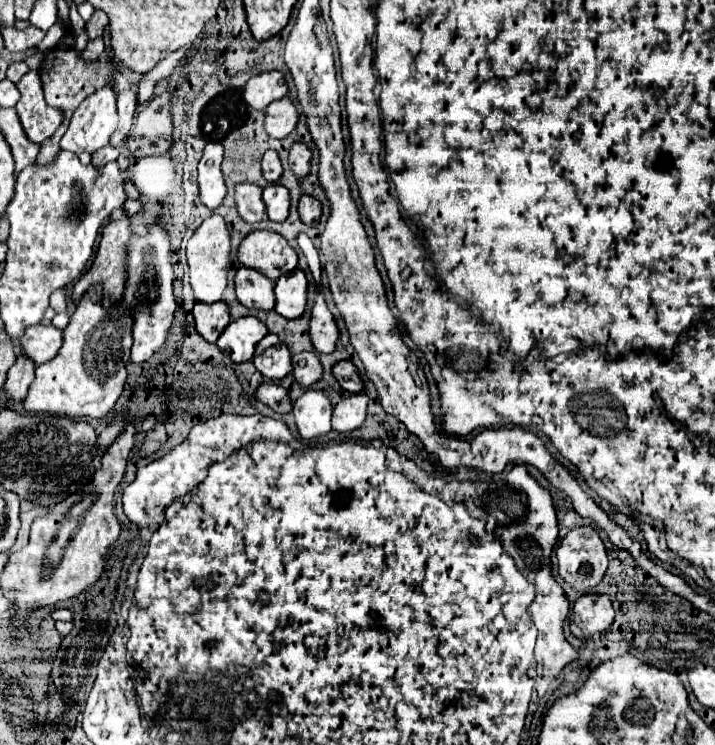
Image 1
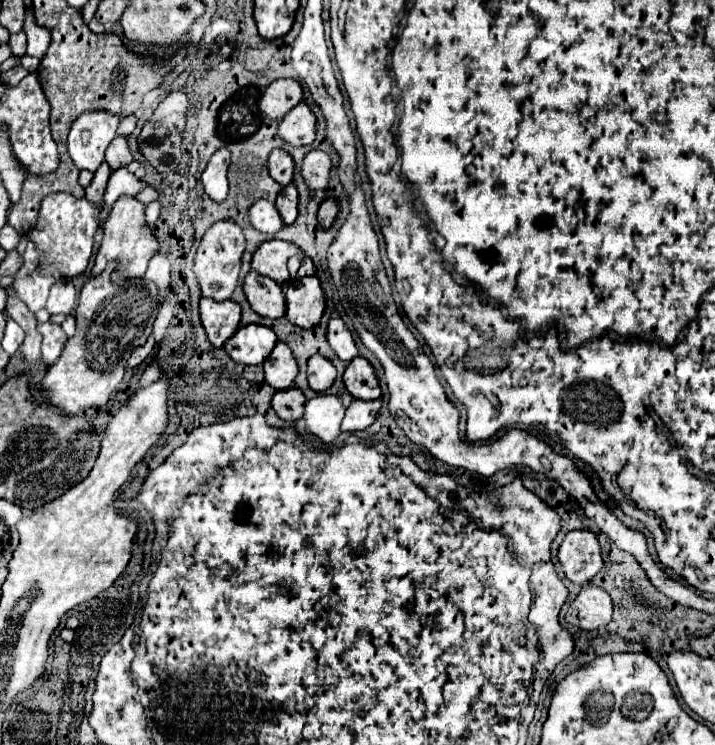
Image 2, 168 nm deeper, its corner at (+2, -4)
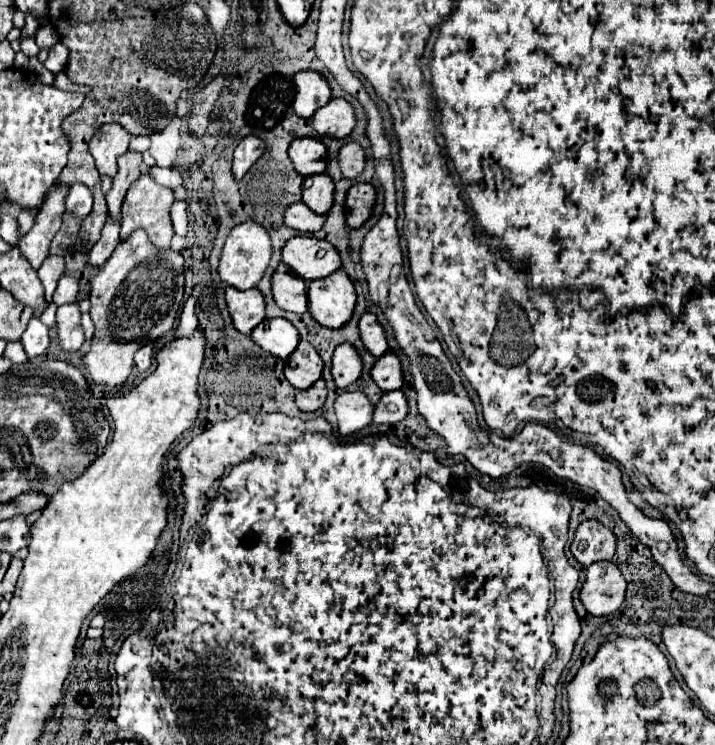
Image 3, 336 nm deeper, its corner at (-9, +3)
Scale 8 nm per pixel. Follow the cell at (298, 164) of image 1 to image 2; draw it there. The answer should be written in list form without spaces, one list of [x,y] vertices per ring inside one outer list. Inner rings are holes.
[[[312,150],[304,156],[302,160],[302,178],[304,178],[304,184],[308,186],[308,190],[320,190],[320,188],[326,188],[328,186],[328,172],[330,172],[330,158],[328,154],[320,152],[320,150]]]

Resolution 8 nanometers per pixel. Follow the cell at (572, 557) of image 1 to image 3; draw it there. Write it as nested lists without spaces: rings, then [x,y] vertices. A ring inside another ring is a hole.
[[[583,521],[577,527],[571,553],[583,567],[595,561],[607,561],[615,555],[615,535],[599,521]]]

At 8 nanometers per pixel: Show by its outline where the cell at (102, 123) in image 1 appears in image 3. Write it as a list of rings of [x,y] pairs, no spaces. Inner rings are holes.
[[[119,123],[103,125],[95,137],[91,137],[89,153],[101,175],[109,175],[111,179],[117,175],[117,159],[129,151],[129,137]]]

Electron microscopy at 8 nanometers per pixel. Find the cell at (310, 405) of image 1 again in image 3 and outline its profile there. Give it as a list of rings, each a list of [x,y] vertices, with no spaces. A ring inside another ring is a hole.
[[[361,391],[341,393],[335,401],[339,433],[349,435],[349,433],[355,433],[355,431],[367,427],[373,421],[373,417],[371,417],[373,409],[375,409],[375,405]]]

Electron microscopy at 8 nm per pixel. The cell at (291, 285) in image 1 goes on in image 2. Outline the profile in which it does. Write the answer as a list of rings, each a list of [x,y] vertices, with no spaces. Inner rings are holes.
[[[304,276],[286,286],[286,318],[300,328],[316,326],[324,304],[324,292],[316,276]]]

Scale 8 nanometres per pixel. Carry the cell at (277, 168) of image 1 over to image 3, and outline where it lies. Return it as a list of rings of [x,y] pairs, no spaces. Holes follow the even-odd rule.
[[[301,137],[295,139],[289,147],[289,157],[303,177],[323,173],[327,169],[327,147],[321,139]]]

